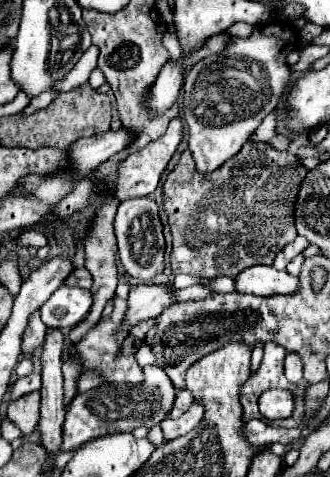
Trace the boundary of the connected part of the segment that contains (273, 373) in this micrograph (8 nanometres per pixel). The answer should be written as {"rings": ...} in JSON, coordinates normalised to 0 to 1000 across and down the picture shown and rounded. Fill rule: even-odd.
{"rings":[[[809,719],[797,732],[803,732],[803,744],[797,744],[785,778],[748,795],[748,807],[736,803],[730,845],[736,845],[736,878],[742,883],[797,878],[797,870],[785,866],[785,853],[779,853],[779,836],[803,816],[821,816],[821,811],[888,816],[894,811],[858,786],[858,757],[864,757],[858,727],[845,727],[833,719]]]}

